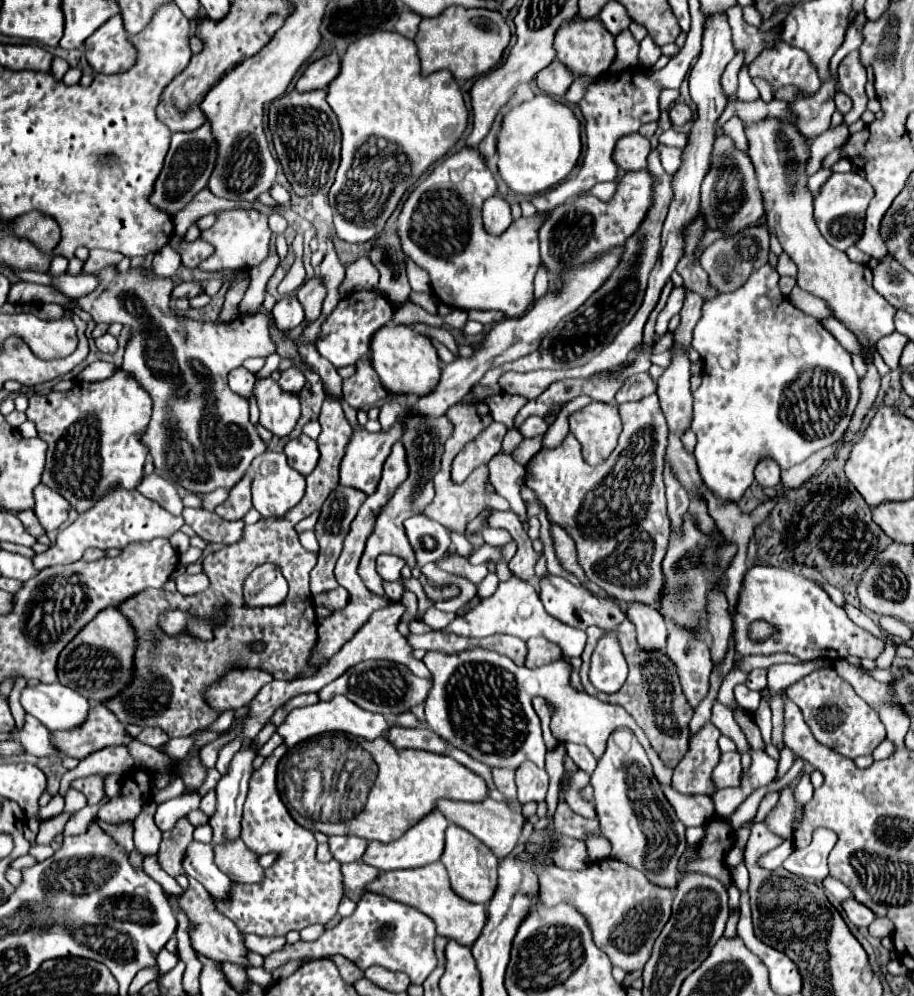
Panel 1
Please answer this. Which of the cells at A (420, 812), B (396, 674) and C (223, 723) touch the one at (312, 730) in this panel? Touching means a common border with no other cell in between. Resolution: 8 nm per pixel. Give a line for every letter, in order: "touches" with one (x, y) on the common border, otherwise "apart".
A: touches (369, 740)
B: touches (359, 706)
C: apart

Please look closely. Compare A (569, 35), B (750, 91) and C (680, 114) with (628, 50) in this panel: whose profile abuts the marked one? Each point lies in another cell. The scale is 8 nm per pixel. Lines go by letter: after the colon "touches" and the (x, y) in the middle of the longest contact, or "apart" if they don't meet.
A: touches (615, 55)
B: apart
C: apart

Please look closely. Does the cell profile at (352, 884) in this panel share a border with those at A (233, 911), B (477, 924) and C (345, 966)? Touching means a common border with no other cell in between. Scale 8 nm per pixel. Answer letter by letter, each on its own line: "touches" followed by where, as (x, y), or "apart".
A: touches (343, 880)
B: touches (373, 881)
C: apart

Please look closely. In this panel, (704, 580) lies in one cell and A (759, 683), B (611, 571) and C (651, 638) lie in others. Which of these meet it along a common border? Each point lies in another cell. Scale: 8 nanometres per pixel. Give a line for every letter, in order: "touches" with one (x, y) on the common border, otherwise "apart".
A: apart
B: touches (661, 567)
C: touches (661, 615)

